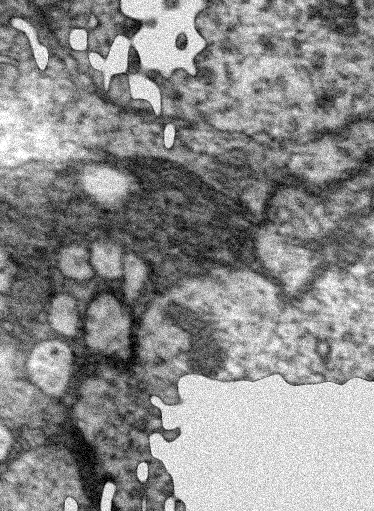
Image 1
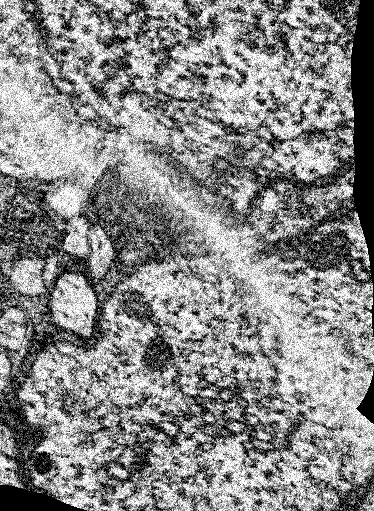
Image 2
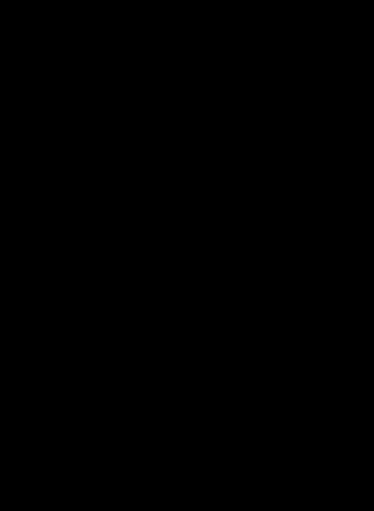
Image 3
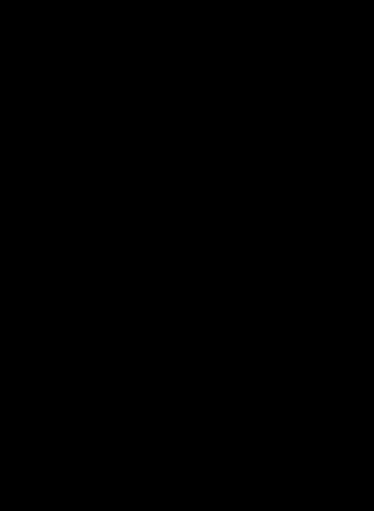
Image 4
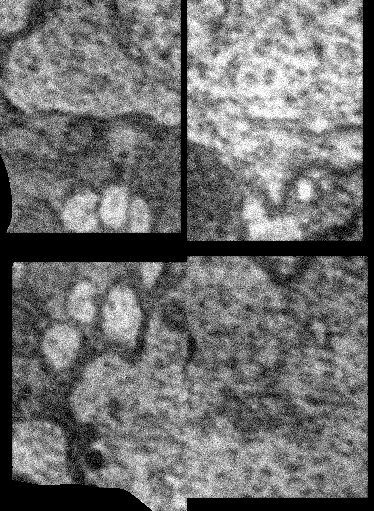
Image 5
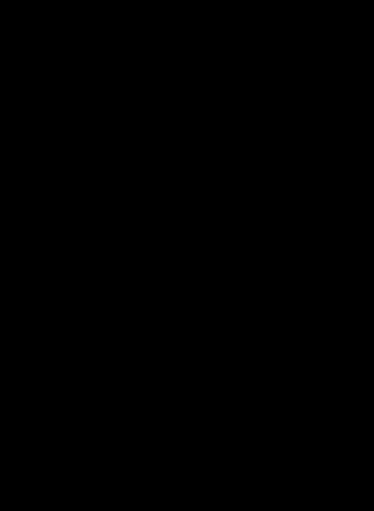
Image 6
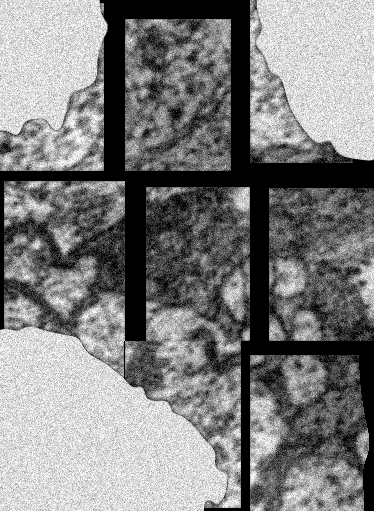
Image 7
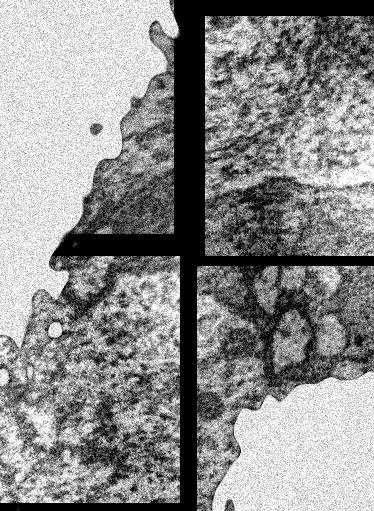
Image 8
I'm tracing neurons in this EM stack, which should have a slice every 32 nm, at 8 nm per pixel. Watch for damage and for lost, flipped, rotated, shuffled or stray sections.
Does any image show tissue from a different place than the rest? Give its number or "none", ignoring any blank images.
none

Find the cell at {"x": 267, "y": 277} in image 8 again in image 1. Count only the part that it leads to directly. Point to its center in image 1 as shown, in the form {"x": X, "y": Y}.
{"x": 135, "y": 269}

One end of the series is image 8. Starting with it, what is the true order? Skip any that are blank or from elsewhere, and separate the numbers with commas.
8, 5, 2, 7, 1

